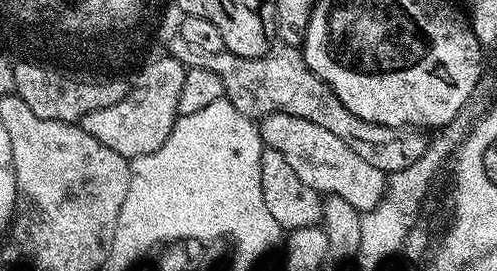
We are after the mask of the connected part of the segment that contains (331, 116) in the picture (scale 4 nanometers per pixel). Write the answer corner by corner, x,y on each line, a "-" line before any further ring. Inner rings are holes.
274,45
261,58
244,58
222,52
205,54
199,60
203,68
215,72
219,80
223,80
224,98
235,104
243,116
260,120
267,114
290,114
311,120
311,124
319,124
319,128
335,132
335,136
358,153
367,164
387,176
414,163
428,144
428,137
423,136
424,133
416,127
377,125
356,117
326,82
319,80
315,72
306,68
305,55
296,46

